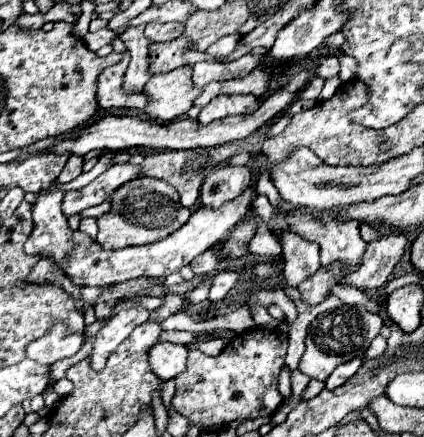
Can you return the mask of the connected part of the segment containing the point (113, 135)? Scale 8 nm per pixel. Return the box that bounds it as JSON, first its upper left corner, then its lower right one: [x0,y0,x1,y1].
[50,68,312,156]

